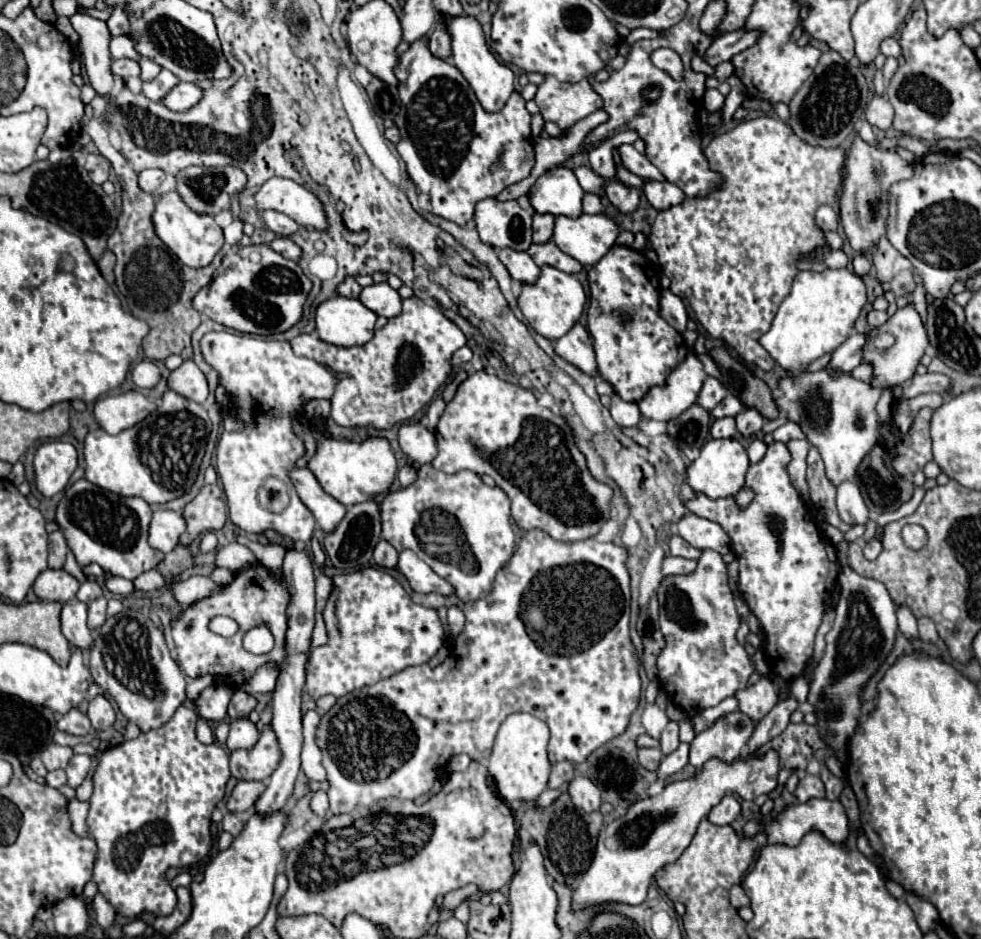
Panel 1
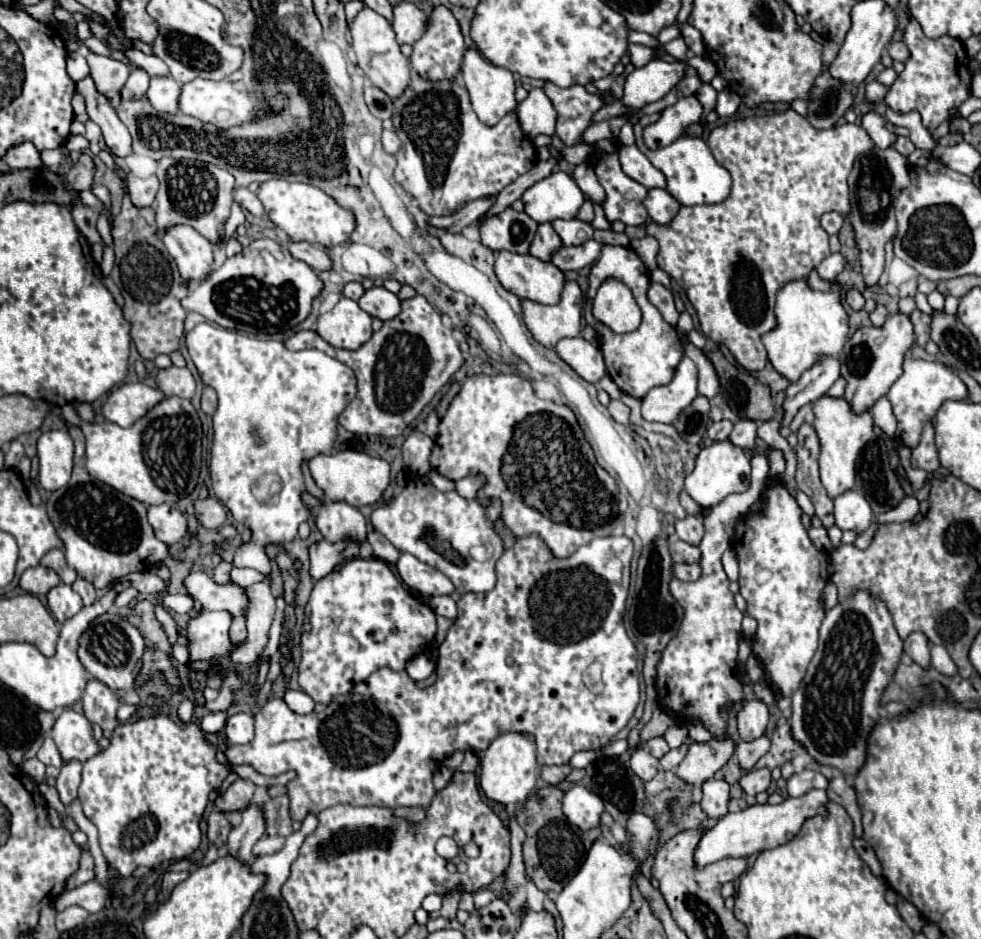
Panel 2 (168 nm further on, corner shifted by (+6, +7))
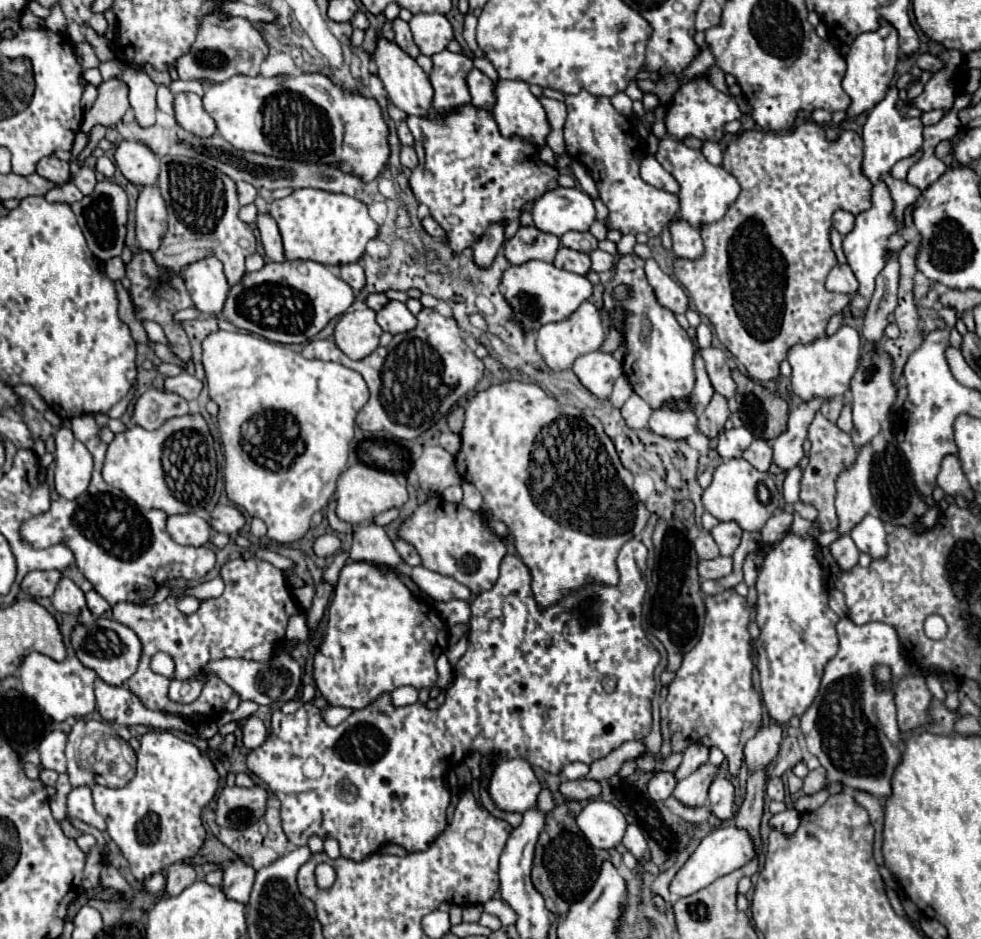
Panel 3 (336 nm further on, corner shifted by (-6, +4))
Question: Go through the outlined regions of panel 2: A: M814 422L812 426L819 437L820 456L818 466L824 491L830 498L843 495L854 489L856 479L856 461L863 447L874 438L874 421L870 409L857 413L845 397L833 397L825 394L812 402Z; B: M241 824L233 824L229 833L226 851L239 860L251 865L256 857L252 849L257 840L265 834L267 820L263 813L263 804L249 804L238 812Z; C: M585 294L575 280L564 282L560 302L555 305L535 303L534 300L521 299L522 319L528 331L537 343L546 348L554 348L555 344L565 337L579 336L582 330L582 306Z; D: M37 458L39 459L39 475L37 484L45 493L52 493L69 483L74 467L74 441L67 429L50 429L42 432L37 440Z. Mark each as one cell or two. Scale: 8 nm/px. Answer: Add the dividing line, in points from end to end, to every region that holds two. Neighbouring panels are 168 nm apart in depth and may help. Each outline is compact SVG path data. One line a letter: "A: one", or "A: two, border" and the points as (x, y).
A: one
B: one
C: one
D: one

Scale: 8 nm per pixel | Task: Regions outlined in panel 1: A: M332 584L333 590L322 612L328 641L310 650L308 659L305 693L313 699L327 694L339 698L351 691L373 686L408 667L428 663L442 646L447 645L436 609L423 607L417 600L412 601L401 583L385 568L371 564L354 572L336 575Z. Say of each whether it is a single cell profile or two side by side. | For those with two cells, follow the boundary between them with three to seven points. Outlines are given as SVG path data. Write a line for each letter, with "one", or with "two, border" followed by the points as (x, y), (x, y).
A: one

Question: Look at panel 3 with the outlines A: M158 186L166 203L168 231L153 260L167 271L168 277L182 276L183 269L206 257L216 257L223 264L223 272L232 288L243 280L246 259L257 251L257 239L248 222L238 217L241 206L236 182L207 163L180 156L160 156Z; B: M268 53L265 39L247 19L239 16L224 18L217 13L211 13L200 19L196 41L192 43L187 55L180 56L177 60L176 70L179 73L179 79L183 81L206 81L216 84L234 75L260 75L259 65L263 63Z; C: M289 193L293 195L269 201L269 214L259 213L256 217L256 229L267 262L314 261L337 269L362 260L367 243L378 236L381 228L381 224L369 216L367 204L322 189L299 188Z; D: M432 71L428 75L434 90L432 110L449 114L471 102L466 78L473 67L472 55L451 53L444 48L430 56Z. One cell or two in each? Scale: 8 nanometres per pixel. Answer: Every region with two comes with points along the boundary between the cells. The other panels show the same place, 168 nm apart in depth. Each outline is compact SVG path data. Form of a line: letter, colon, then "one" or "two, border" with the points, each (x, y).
A: one
B: one
C: two, border (269, 214), (276, 222), (285, 260)
D: one

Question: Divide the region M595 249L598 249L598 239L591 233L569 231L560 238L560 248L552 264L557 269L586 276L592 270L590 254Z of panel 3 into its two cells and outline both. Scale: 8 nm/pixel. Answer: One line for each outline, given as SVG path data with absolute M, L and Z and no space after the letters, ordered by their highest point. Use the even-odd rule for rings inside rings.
M569 231L560 238L560 246L591 254L592 251L598 249L598 239L589 232Z
M562 247L557 251L555 260L552 263L557 269L564 269L571 271L577 275L588 275L590 273L592 261L590 254L582 253L581 251L574 251L574 249L567 249Z

